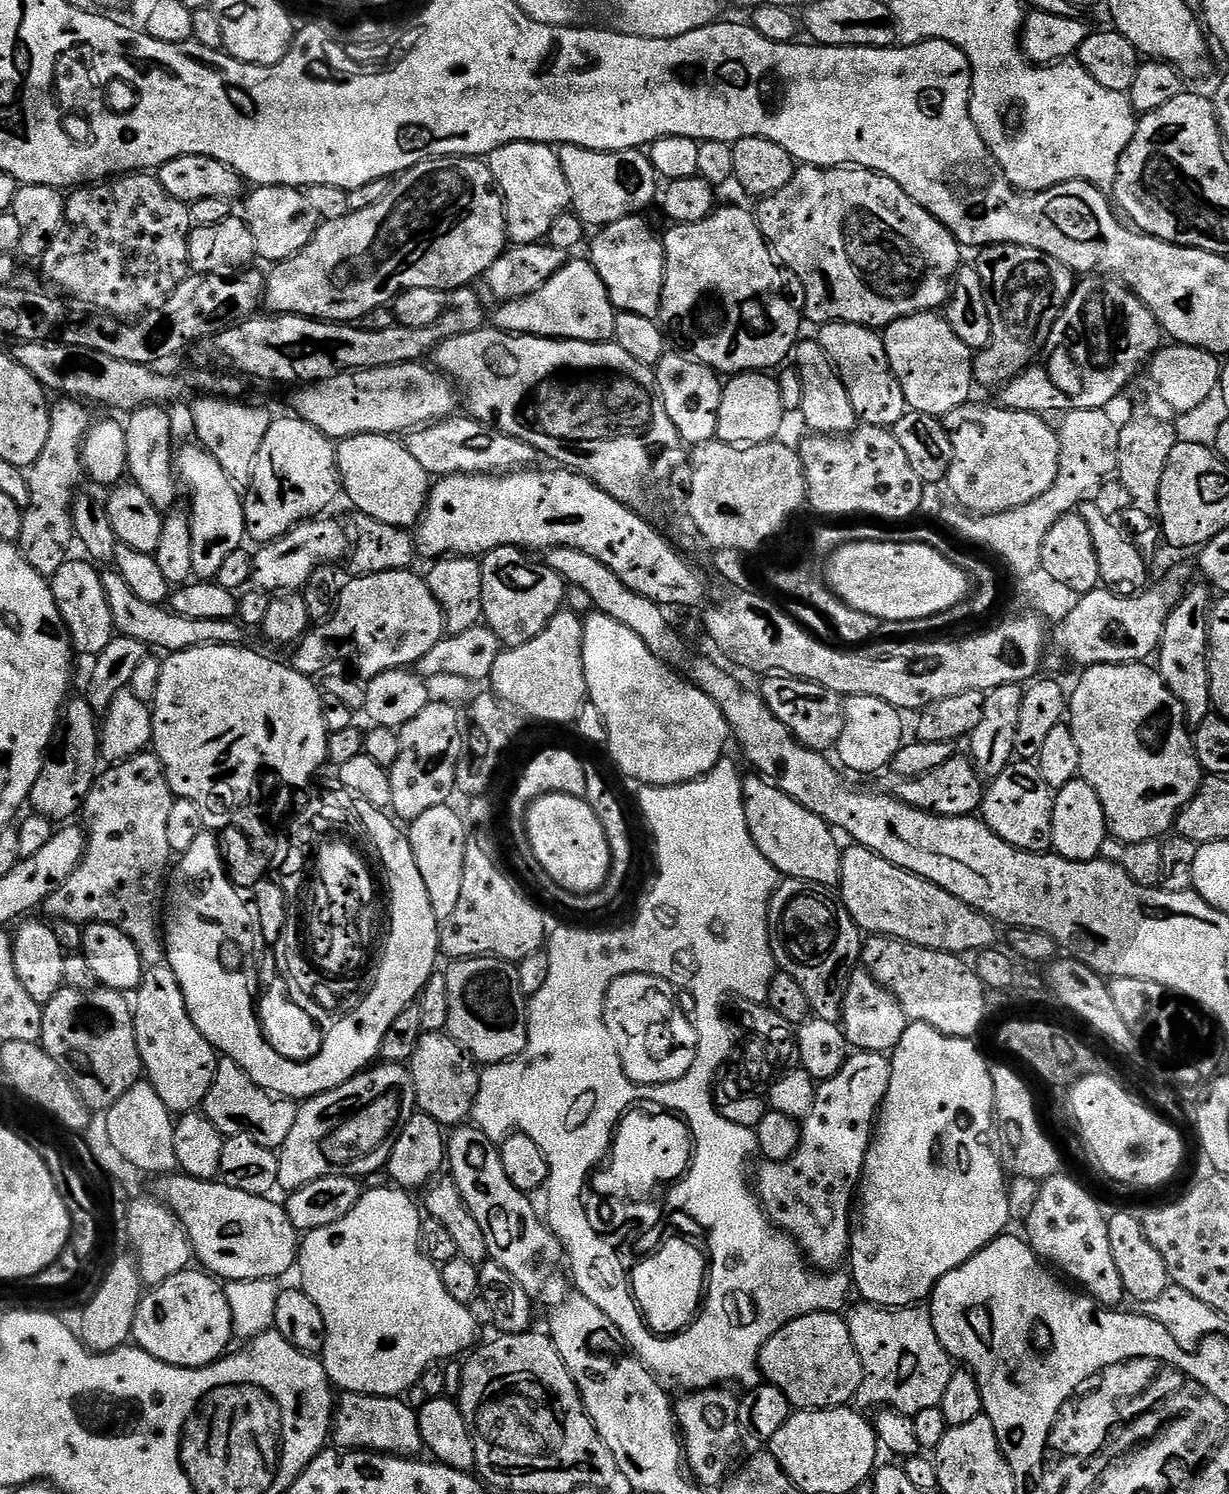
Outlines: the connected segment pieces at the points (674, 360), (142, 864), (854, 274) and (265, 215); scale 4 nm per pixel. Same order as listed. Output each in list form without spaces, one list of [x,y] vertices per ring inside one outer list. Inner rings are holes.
[[[669,351],[654,366],[660,397],[666,406],[666,414],[670,414],[670,422],[674,422],[685,445],[711,444],[716,440],[718,410],[724,393],[721,377],[715,368],[680,352]]]
[[[151,750],[105,767],[84,799],[82,827],[87,833],[84,857],[74,874],[44,901],[43,911],[48,911],[52,918],[81,926],[94,923],[118,926],[138,946],[144,965],[153,968],[165,963],[160,919],[162,889],[170,872],[168,863],[174,860],[166,830],[173,799],[164,767]]]
[[[800,166],[797,167],[794,178],[790,178],[790,182],[782,186],[782,190],[763,197],[757,204],[760,205],[754,208],[754,215],[756,224],[760,227],[760,233],[768,241],[768,246],[772,249],[777,261],[787,271],[789,268],[800,279],[800,284],[804,287],[802,312],[807,319],[809,316],[813,320],[813,325],[819,326],[841,320],[847,324],[861,324],[873,330],[883,330],[896,320],[901,320],[903,316],[912,316],[915,312],[936,312],[947,305],[948,297],[952,294],[952,282],[962,267],[962,261],[960,261],[962,246],[950,234],[950,230],[946,230],[942,222],[938,222],[938,218],[922,210],[922,206],[918,206],[914,198],[910,198],[910,194],[906,194],[906,190],[898,186],[898,182],[880,175],[879,172],[869,172],[867,168],[855,166],[842,168]]]
[[[256,186],[251,189],[252,197],[244,204],[242,219],[248,224],[250,234],[254,234],[257,257],[262,261],[279,262],[296,256],[314,238],[318,221],[314,206],[310,206],[307,191],[298,188],[278,186]]]

